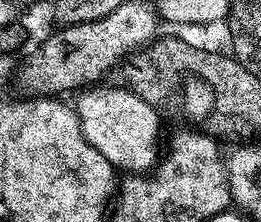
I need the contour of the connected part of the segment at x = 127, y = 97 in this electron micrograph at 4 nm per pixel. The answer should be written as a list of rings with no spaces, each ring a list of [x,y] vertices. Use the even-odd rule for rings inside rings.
[[[89,86],[76,93],[75,111],[83,138],[95,146],[95,150],[99,150],[99,154],[103,154],[103,158],[107,158],[114,169],[125,174],[148,173],[159,160],[157,143],[161,140],[161,122],[157,118],[158,109],[122,86],[97,87],[101,86]]]

